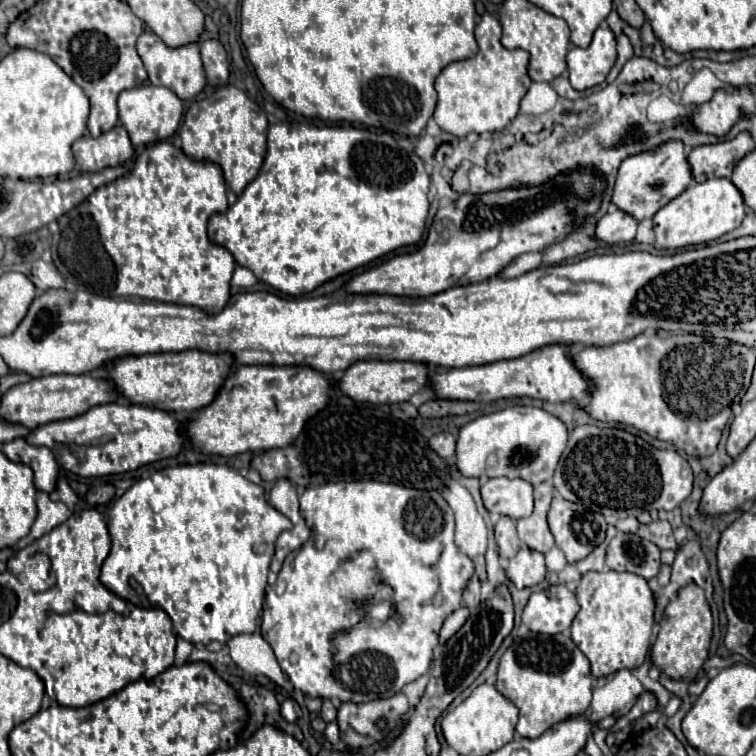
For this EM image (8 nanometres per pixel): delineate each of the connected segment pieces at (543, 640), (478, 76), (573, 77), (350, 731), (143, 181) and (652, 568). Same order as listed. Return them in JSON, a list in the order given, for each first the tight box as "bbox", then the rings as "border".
[{"bbox":[497,634,593,738],"border":[[[529,634],[513,642],[501,656],[497,672],[497,690],[519,708],[517,732],[523,738],[537,738],[553,724],[583,714],[591,704],[593,676],[589,660],[567,634]]]},{"bbox":[435,14,531,136],"border":[[[483,14],[475,28],[475,40],[479,52],[473,58],[451,62],[435,78],[435,90],[439,94],[435,106],[435,122],[441,130],[453,136],[467,136],[471,132],[499,132],[503,130],[519,112],[519,100],[531,86],[527,76],[529,54],[525,50],[507,50],[499,42],[501,24],[495,16]]]},{"bbox":[567,28,617,90],"border":[[[597,28],[587,48],[571,48],[567,54],[569,82],[575,90],[587,90],[605,82],[617,60],[615,36],[609,28]]]},{"bbox":[337,692,409,748],"border":[[[403,692],[367,704],[343,702],[337,714],[341,740],[351,748],[365,748],[381,742],[395,730],[399,718],[407,710],[409,702]]]},{"bbox":[53,142,235,314],"border":[[[157,142],[153,146],[149,146],[135,162],[135,166],[129,170],[127,176],[119,178],[117,182],[109,182],[105,186],[99,186],[85,202],[81,202],[81,206],[75,206],[69,214],[65,214],[59,220],[59,244],[57,250],[53,254],[53,262],[59,268],[59,272],[75,282],[79,286],[79,290],[91,292],[95,296],[105,296],[105,298],[115,298],[115,296],[137,296],[137,298],[147,298],[147,300],[159,300],[159,302],[171,302],[171,304],[187,304],[187,306],[197,306],[201,310],[209,310],[209,314],[215,314],[217,310],[225,308],[225,302],[231,298],[231,276],[235,270],[235,260],[229,254],[229,250],[215,246],[209,242],[207,238],[207,220],[213,214],[223,214],[229,208],[227,200],[227,186],[223,180],[223,172],[221,168],[217,170],[217,164],[211,162],[195,162],[191,158],[187,158],[181,150],[177,150],[175,146],[171,146],[169,142]]]},{"bbox":[607,532,659,580],"border":[[[619,532],[607,548],[607,566],[617,572],[633,572],[651,580],[659,574],[659,548],[639,534]]]}]

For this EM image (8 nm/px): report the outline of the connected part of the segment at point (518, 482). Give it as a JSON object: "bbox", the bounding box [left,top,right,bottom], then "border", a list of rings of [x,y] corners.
{"bbox":[481,478,533,520],"border":[[[489,478],[481,486],[481,496],[489,512],[515,520],[533,512],[533,486],[523,478]]]}

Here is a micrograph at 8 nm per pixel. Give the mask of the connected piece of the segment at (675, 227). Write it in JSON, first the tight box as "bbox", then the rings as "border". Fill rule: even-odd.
{"bbox":[653,178,747,250],"border":[[[711,178],[705,182],[693,182],[683,194],[663,206],[653,218],[655,246],[661,250],[675,250],[711,242],[737,228],[745,218],[747,206],[739,188],[729,178]]]}

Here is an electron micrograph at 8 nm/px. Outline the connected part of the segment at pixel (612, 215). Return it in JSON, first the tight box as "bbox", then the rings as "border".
{"bbox":[597,203,639,244],"border":[[[612,203],[608,209],[609,214],[605,214],[599,222],[597,222],[597,238],[605,240],[609,244],[619,244],[619,242],[631,242],[637,234],[639,222],[629,216],[623,210],[617,210],[617,207]]]}

